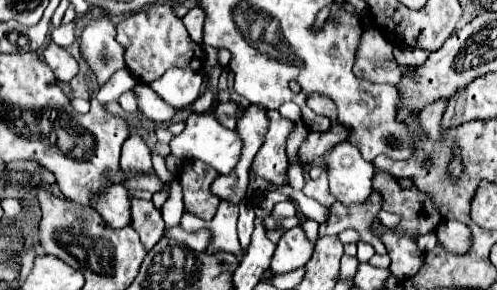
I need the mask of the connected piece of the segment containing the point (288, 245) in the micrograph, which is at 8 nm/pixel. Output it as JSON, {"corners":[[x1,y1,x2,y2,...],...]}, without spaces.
{"corners":[[300,226,288,230,286,234,286,228,276,228,276,230,266,230,266,236,272,240,272,242,278,242,276,246,276,252,274,252,274,258,272,258,272,266,270,266,270,272,272,274,286,274,290,270,296,270,296,268,302,268,310,258,312,258,312,252,314,252,314,244,308,240,308,236,304,234,304,230]]}

